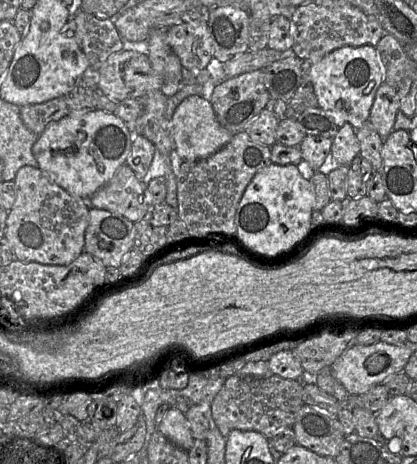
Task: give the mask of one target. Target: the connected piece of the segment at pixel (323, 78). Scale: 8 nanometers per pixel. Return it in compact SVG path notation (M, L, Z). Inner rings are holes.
M368 44L344 46L333 50L316 62L305 63L308 63L307 74L317 97L318 107L324 110L339 128L345 123L349 123L356 130L360 129L369 120L376 92L379 86L385 82L385 67L376 48Z

